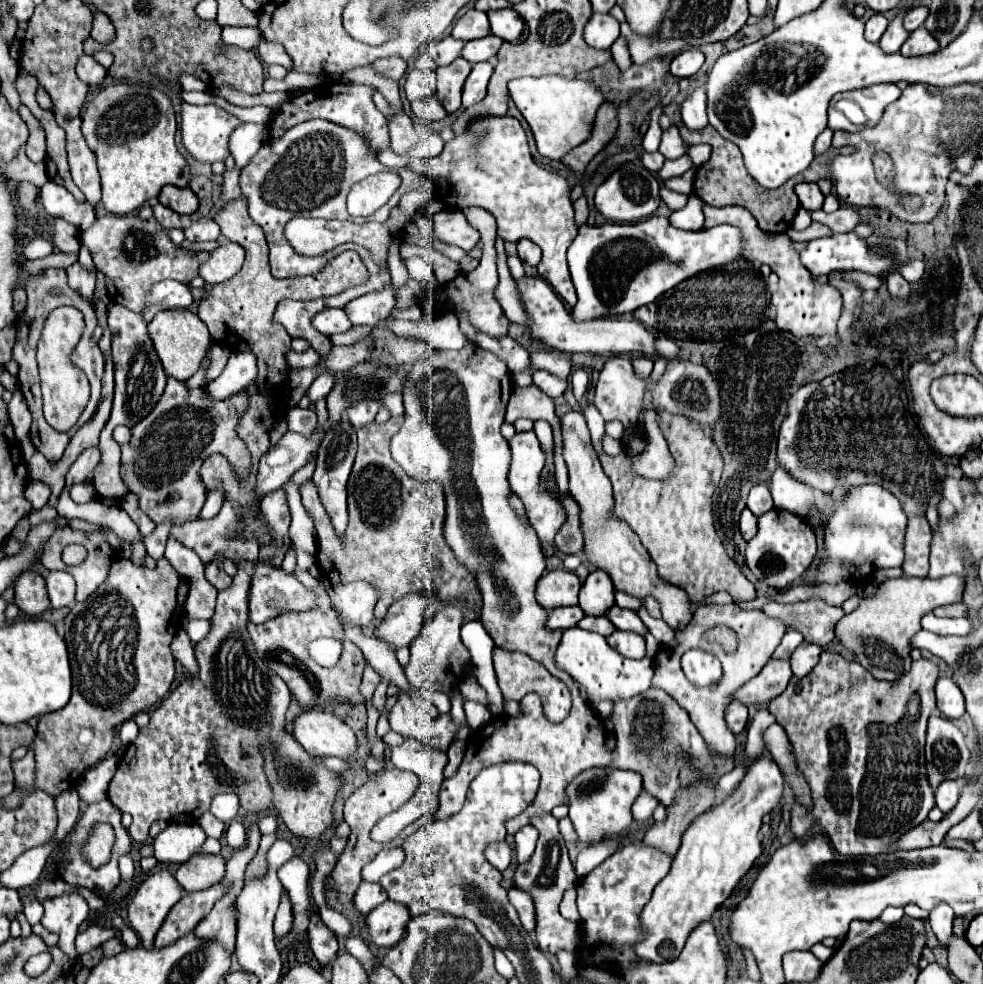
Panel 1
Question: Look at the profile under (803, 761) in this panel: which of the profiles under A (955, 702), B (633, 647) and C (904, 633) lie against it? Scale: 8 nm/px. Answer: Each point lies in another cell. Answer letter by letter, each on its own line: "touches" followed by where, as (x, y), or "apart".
A: touches (934, 692)
B: apart
C: touches (863, 667)

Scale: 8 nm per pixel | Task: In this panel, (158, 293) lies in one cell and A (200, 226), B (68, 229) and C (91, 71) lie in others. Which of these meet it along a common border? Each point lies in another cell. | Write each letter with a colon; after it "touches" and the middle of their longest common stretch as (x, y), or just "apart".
A: apart
B: apart
C: apart

